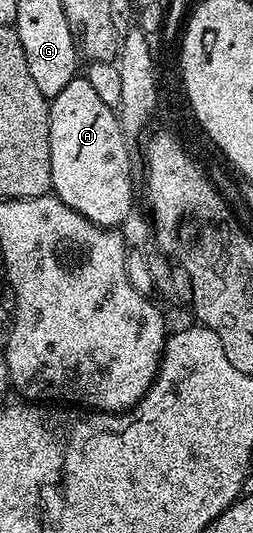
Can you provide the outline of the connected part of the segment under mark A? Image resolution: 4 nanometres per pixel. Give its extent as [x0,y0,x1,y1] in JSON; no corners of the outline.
[48,75,132,227]

